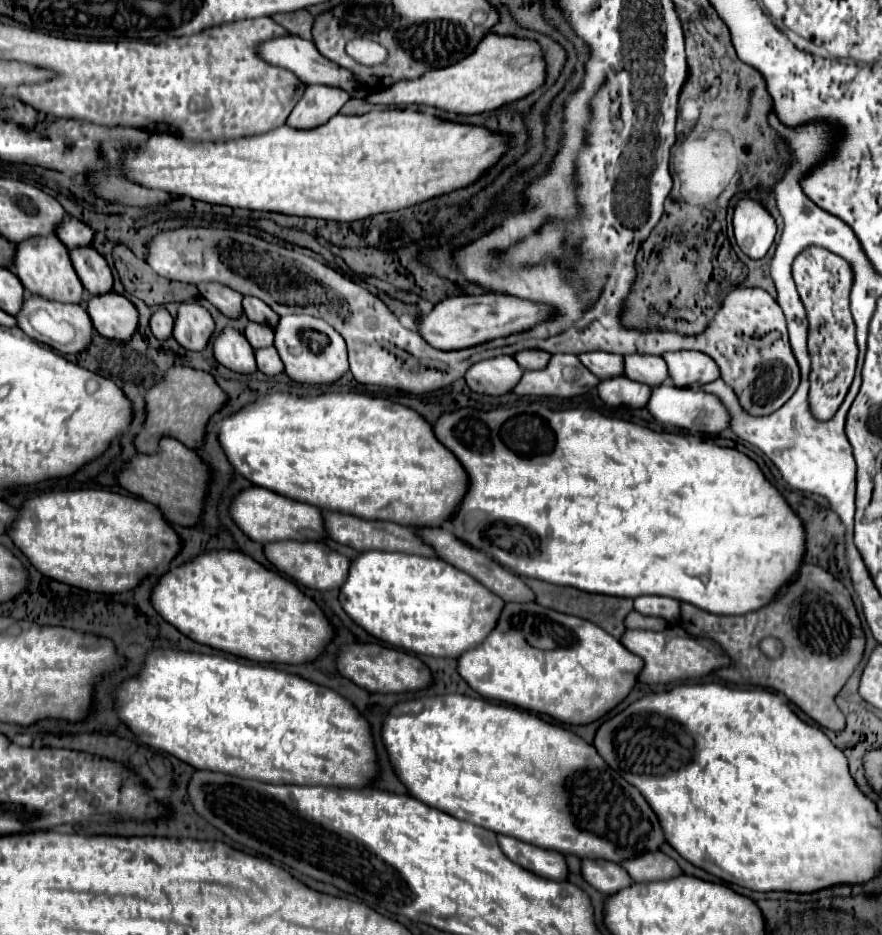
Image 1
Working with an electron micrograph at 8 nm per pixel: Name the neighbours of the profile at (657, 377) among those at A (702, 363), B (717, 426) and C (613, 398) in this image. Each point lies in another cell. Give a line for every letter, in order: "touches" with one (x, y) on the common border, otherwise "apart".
A: touches (667, 367)
B: touches (660, 385)
C: touches (636, 381)

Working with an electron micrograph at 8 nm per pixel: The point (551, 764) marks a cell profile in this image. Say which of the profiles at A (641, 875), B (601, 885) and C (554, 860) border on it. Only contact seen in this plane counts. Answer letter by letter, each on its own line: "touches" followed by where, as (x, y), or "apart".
A: touches (639, 856)
B: touches (602, 859)
C: touches (532, 844)

